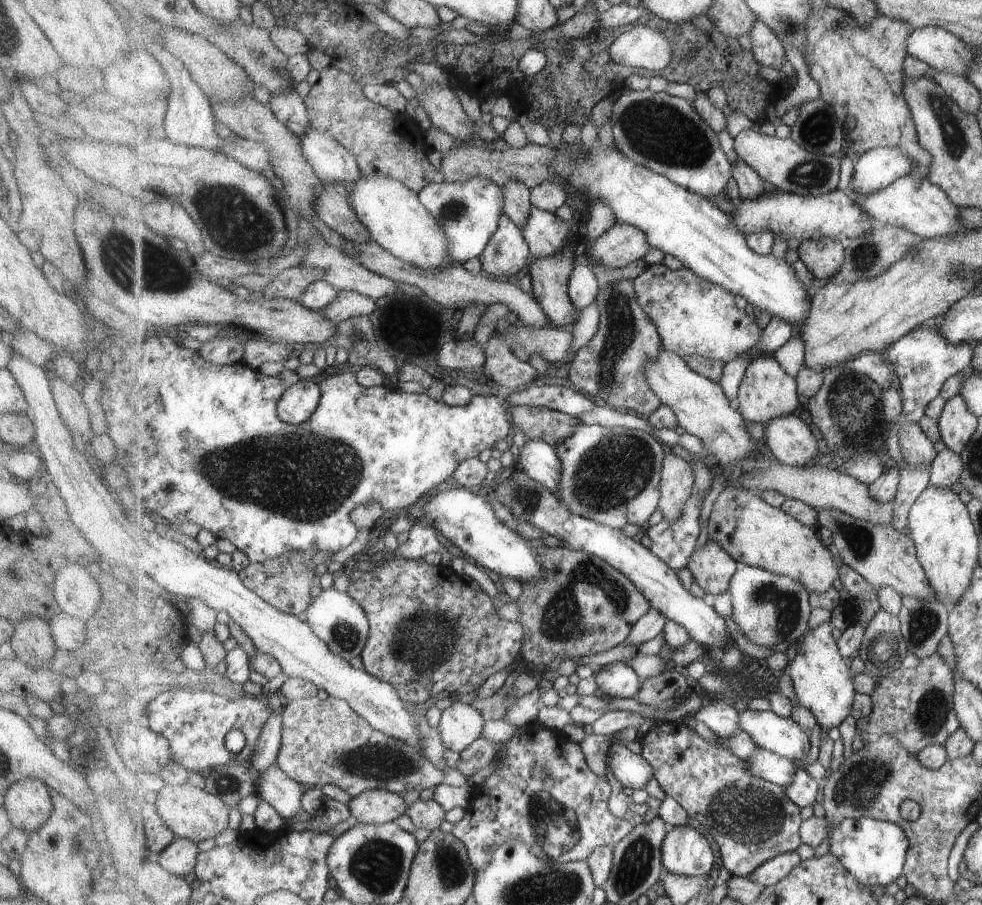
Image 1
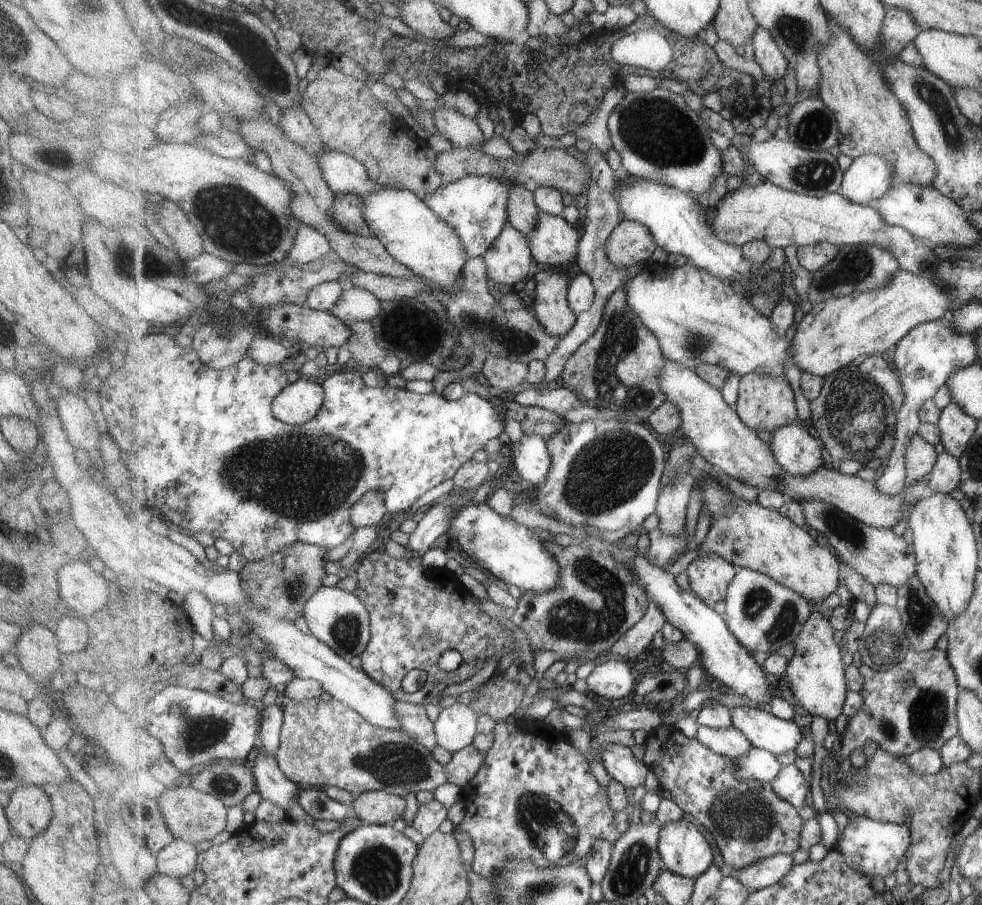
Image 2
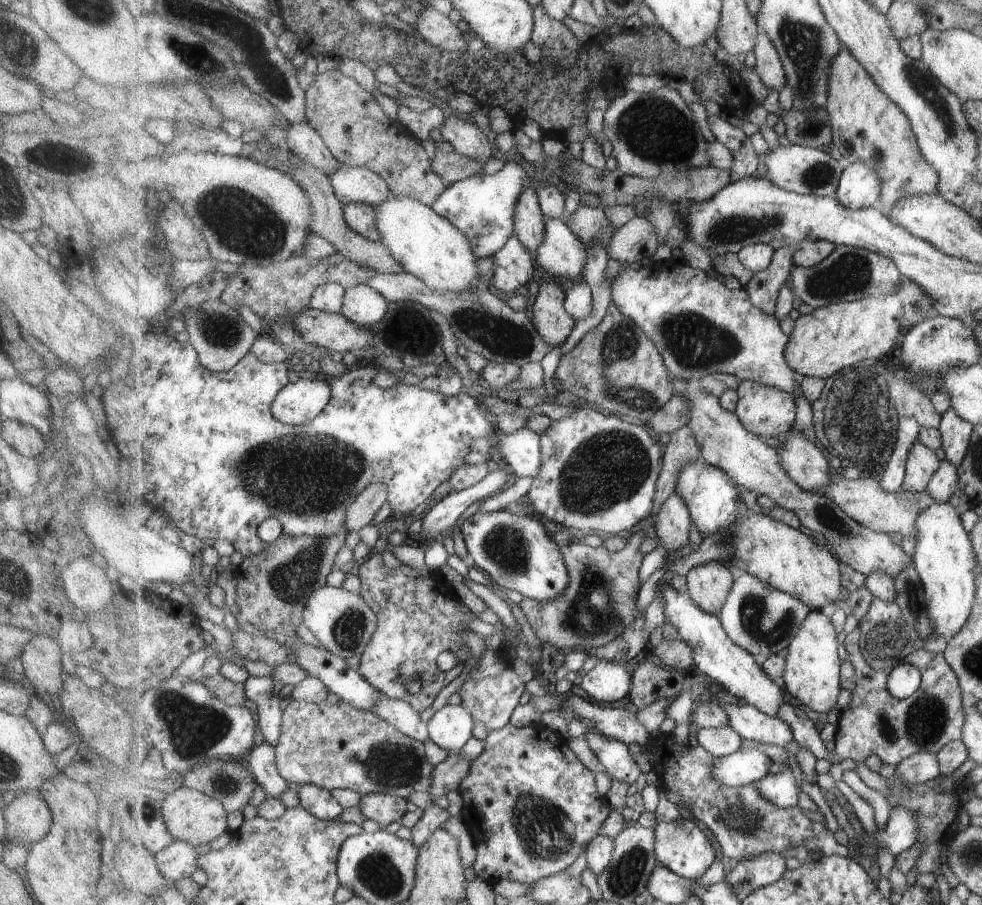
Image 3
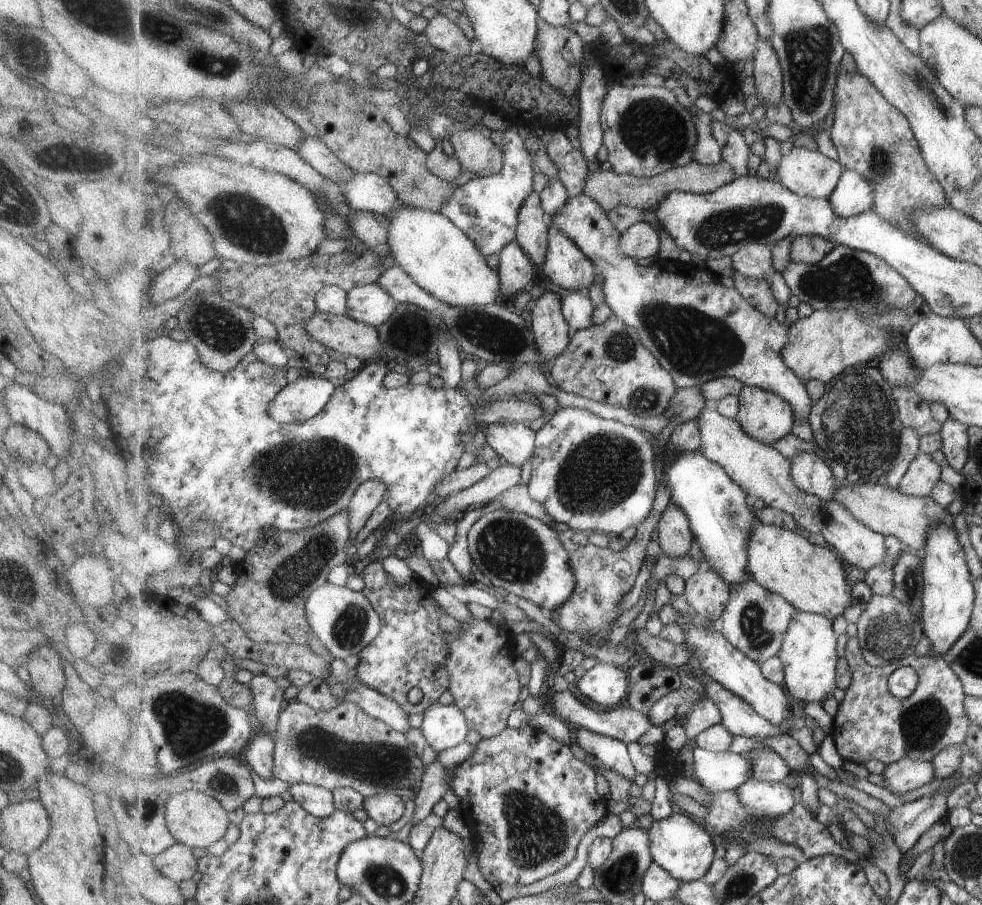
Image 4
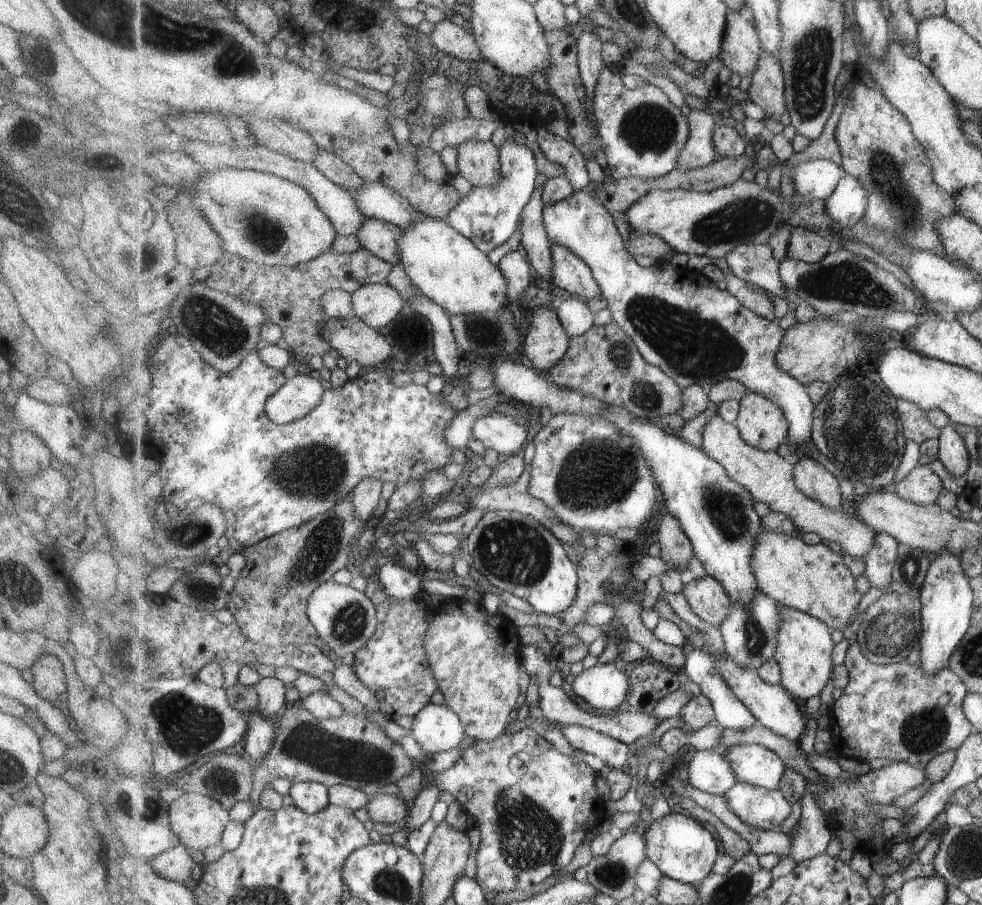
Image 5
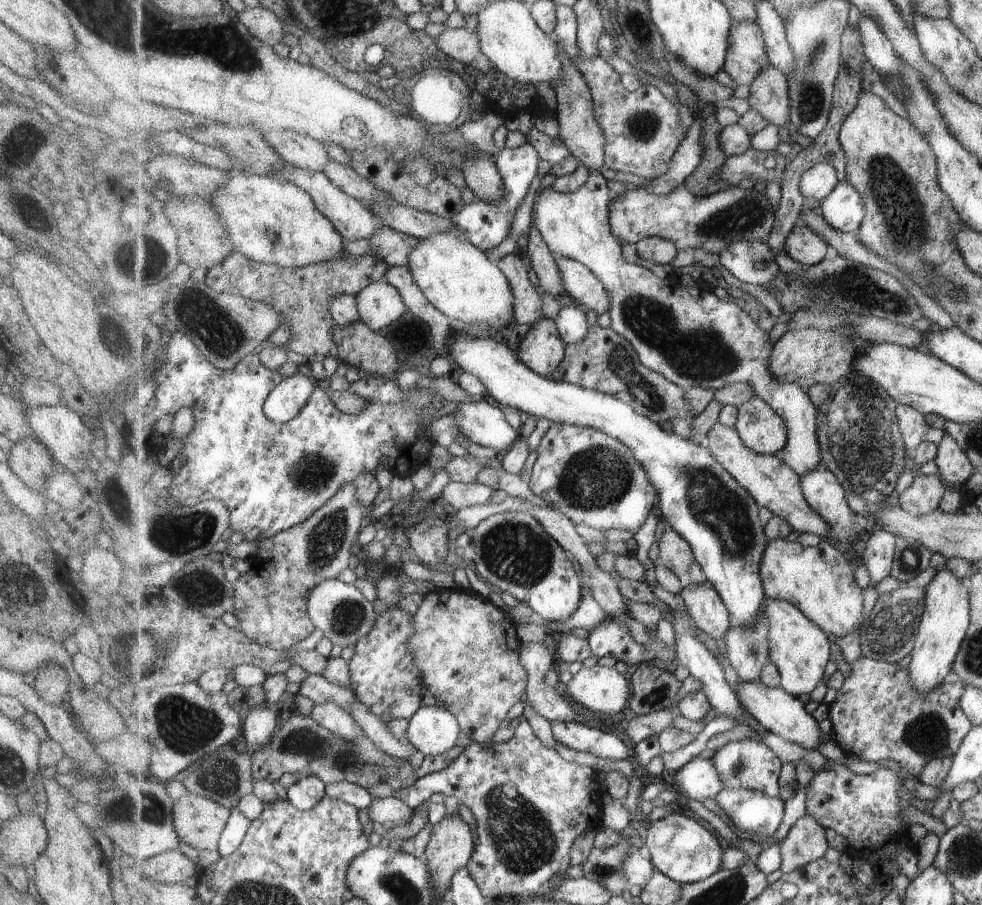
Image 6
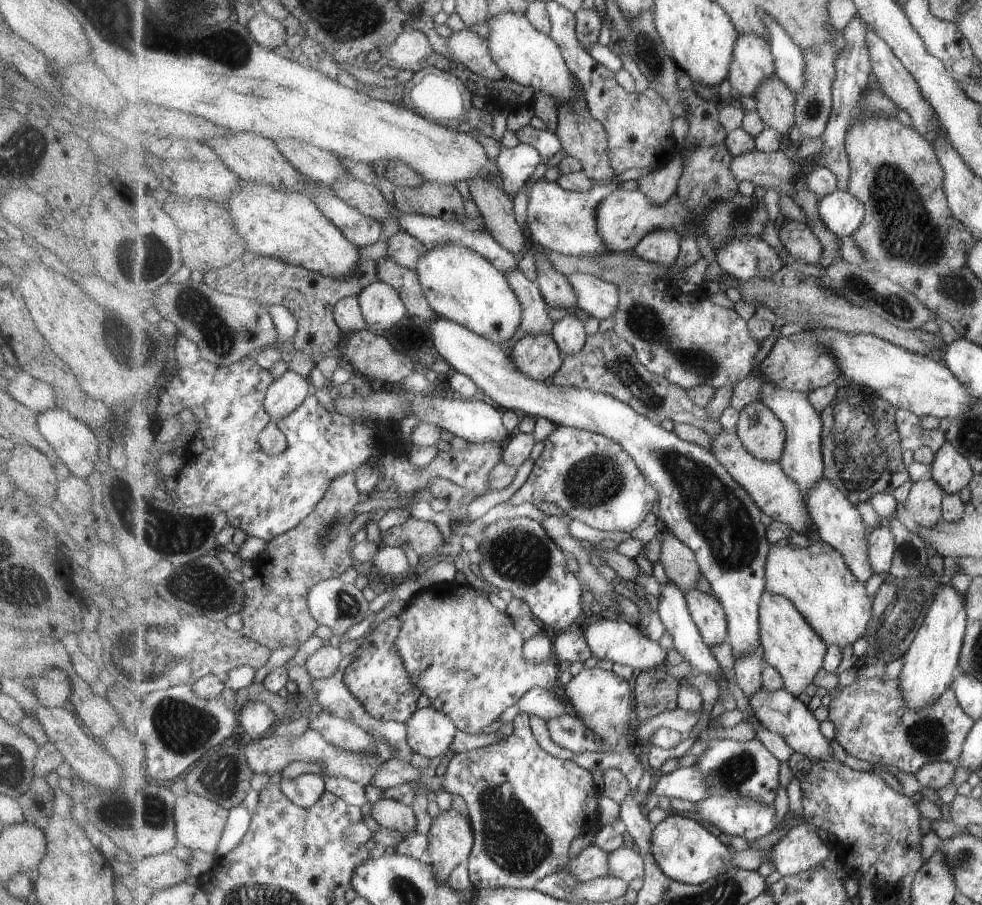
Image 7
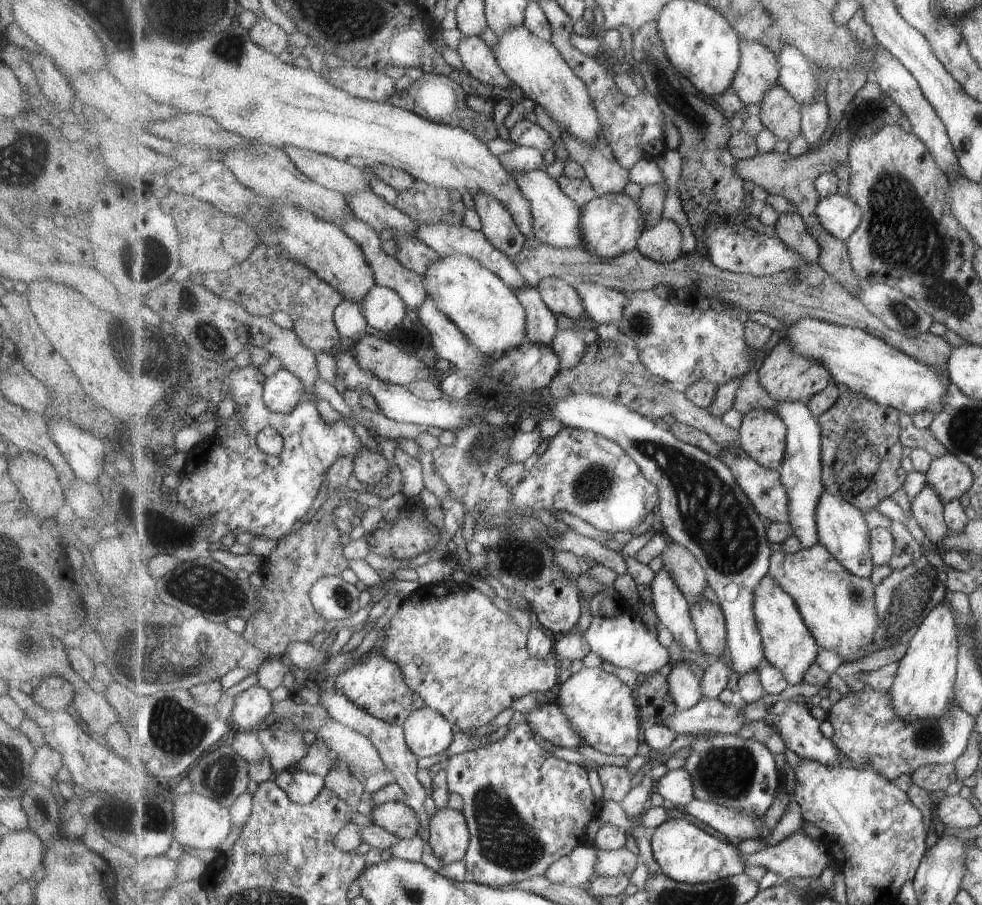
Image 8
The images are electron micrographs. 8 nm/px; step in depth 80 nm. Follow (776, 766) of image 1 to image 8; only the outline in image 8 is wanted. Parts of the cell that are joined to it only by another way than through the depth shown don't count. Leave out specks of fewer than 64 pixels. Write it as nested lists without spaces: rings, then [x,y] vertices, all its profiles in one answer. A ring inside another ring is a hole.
[[[683,768],[670,770],[658,780],[655,786],[655,791],[680,809],[696,798],[694,790],[692,774]]]

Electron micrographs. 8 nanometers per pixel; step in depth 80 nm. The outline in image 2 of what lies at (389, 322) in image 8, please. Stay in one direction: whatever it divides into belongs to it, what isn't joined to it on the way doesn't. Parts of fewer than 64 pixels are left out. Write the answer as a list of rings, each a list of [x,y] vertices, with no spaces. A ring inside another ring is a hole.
[[[353,286],[344,289],[342,297],[332,312],[343,322],[352,325],[354,322],[371,321],[381,314],[381,299],[371,291]]]

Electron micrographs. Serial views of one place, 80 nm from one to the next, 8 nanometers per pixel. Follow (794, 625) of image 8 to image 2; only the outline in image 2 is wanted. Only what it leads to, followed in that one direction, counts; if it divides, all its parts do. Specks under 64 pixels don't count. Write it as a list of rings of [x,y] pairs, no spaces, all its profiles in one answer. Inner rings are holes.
[[[813,612],[793,643],[795,652],[790,658],[785,674],[790,682],[792,694],[801,704],[803,712],[823,716],[826,720],[837,720],[843,714],[849,685],[845,664],[841,658],[841,648],[835,640],[835,630],[831,622],[821,612]]]

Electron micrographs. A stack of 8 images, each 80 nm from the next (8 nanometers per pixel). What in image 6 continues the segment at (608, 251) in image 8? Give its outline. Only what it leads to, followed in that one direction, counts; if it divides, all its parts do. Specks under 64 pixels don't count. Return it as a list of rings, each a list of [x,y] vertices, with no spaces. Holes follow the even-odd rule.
[[[731,185],[708,197],[695,196],[687,187],[679,187],[664,195],[630,188],[610,202],[610,225],[622,244],[636,245],[650,236],[660,236],[671,240],[679,250],[697,247],[719,254],[739,241],[767,243],[774,230],[775,213],[776,208],[771,206],[765,193],[753,189],[745,191],[738,185]]]

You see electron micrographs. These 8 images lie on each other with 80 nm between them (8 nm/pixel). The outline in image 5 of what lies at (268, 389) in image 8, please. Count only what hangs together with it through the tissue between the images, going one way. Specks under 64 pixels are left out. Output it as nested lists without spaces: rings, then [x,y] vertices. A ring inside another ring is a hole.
[[[300,375],[288,379],[267,400],[266,413],[278,425],[286,425],[299,420],[315,407],[329,385],[320,378]]]

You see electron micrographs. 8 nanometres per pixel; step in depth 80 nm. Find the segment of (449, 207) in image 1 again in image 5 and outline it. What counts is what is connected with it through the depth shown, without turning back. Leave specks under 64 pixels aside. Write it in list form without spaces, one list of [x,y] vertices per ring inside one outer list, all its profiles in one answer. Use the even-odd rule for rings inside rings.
[[[511,125],[505,126],[505,132],[506,140],[500,149],[503,180],[494,187],[472,187],[471,192],[467,196],[462,197],[458,207],[454,208],[447,218],[447,221],[451,225],[454,225],[460,233],[463,233],[463,236],[474,241],[486,253],[491,252],[495,247],[507,242],[515,234],[517,228],[520,228],[522,224],[522,212],[525,210],[527,203],[530,202],[531,196],[533,196],[533,190],[537,188],[535,186],[535,178],[540,173],[535,150],[529,148],[529,146],[523,144],[517,145],[513,142],[512,138],[516,131],[513,130]]]

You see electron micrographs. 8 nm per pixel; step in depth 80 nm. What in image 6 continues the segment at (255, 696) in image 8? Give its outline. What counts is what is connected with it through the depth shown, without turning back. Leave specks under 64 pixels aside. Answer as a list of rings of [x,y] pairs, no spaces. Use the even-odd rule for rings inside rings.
[[[275,706],[254,708],[244,720],[242,734],[251,753],[272,743],[279,724],[279,710]]]

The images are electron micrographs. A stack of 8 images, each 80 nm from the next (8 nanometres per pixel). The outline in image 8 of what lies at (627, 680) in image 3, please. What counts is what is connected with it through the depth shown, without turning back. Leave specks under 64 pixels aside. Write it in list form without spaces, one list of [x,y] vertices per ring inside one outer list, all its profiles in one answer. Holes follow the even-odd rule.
[[[582,667],[561,684],[558,705],[584,742],[603,754],[632,759],[641,746],[640,714],[633,690],[601,667]]]

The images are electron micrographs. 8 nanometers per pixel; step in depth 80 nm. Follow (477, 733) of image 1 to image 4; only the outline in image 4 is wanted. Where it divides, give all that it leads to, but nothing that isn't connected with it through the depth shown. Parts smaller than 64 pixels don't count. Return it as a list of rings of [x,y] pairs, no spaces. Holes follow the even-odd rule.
[[[435,703],[424,713],[419,730],[428,743],[438,752],[465,743],[470,724],[464,712],[457,705]]]

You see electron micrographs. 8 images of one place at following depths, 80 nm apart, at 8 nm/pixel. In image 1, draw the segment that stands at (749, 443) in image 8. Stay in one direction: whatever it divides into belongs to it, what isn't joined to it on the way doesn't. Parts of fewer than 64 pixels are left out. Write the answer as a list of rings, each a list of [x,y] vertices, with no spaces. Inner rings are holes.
[[[761,357],[750,362],[740,386],[737,409],[747,422],[767,425],[773,419],[795,414],[799,408],[798,380],[791,378],[781,364],[771,357]]]

